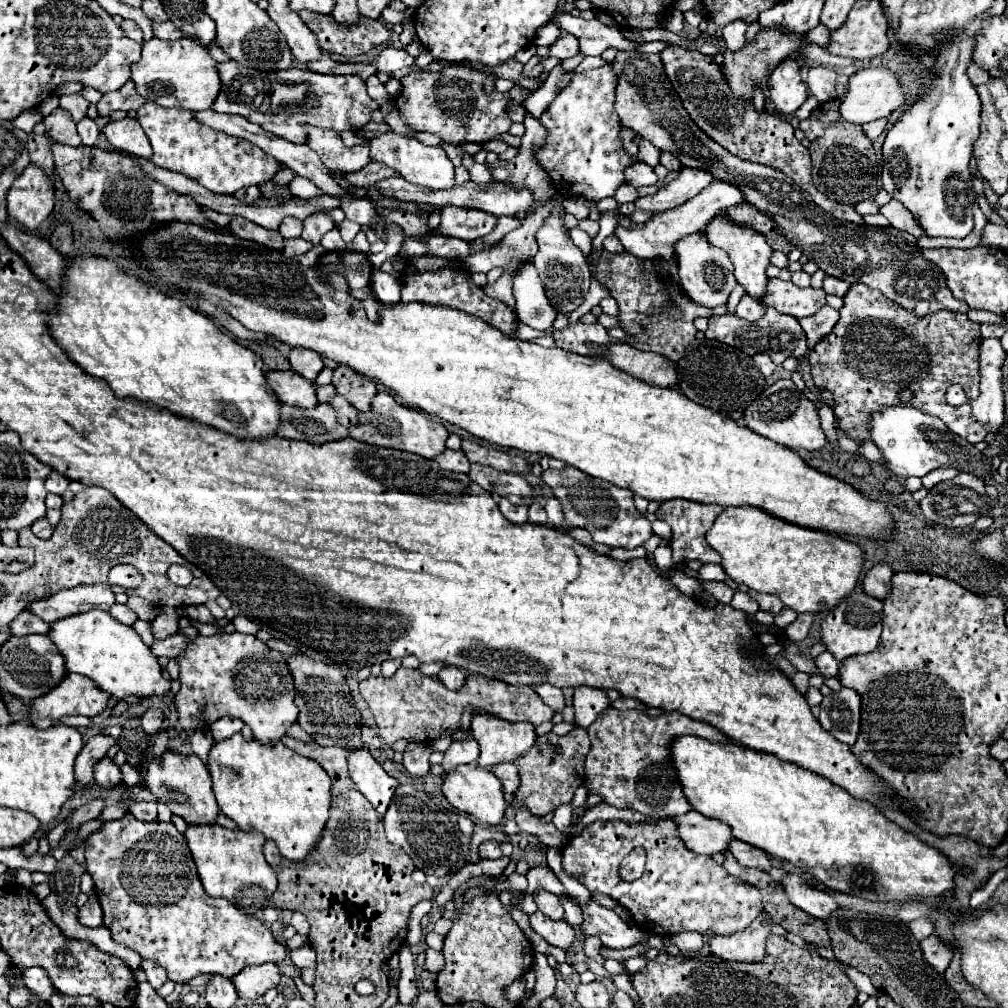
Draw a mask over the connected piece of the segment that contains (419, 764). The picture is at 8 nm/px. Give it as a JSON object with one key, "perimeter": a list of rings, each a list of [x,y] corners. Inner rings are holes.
{"perimeter":[[[408,744],[404,750],[402,764],[412,776],[428,776],[430,764],[428,756],[432,754],[430,746],[420,746],[420,744]]]}

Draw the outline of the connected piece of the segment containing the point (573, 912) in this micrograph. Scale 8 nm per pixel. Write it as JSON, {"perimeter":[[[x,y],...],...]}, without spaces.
{"perimeter":[[[560,896],[560,902],[562,902],[564,910],[566,910],[564,920],[566,920],[572,928],[578,928],[578,926],[580,926],[580,922],[582,922],[582,908],[578,908],[578,904],[576,904],[576,902],[572,902],[572,900],[564,898],[564,896]]]}

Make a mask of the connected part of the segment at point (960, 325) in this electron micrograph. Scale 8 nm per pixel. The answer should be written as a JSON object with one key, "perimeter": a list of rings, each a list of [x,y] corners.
{"perimeter":[[[854,284],[850,292],[844,296],[844,306],[840,308],[840,320],[830,334],[826,334],[808,354],[812,380],[818,388],[832,392],[834,396],[834,414],[838,428],[858,444],[870,442],[870,416],[874,410],[882,410],[890,404],[900,404],[896,394],[902,388],[910,388],[914,392],[914,402],[906,406],[914,406],[924,414],[938,416],[948,430],[962,436],[970,444],[978,444],[984,440],[986,432],[976,424],[970,404],[962,406],[948,406],[946,404],[946,390],[950,384],[960,384],[968,398],[976,398],[980,394],[980,326],[972,322],[966,314],[940,310],[934,314],[926,314],[922,318],[912,316],[912,312],[900,308],[892,300],[888,300],[882,292],[876,292],[864,284]]]}

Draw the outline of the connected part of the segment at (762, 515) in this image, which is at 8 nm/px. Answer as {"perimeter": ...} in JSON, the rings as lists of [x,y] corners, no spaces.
{"perimeter":[[[756,506],[726,508],[716,518],[714,526],[708,530],[706,540],[714,550],[720,552],[722,568],[734,582],[742,582],[756,592],[774,594],[784,602],[784,606],[796,610],[798,614],[830,612],[844,596],[852,594],[866,562],[866,556],[858,544],[840,536],[832,536],[824,530],[814,530],[814,528],[786,522]]]}

